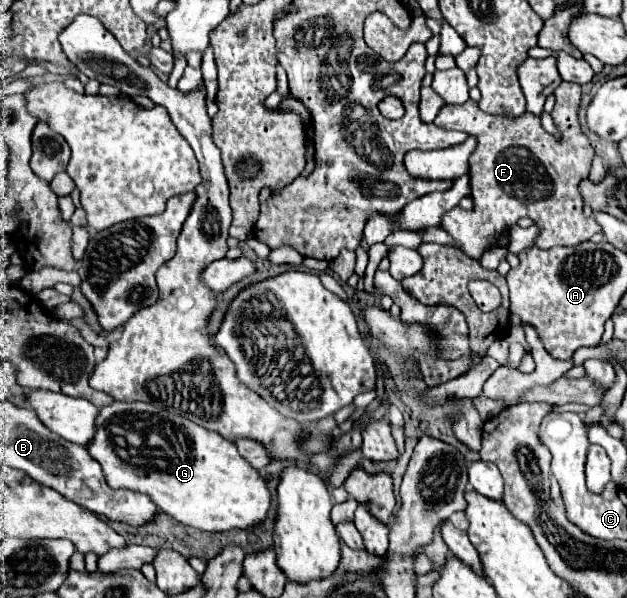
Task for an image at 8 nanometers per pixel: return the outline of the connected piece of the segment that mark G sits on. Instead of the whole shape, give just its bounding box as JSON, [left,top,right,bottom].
[88,402,272,532]

